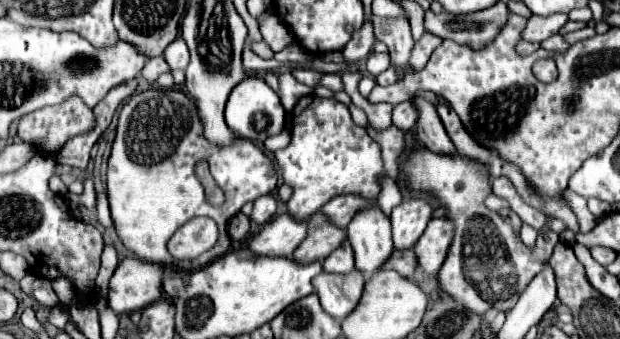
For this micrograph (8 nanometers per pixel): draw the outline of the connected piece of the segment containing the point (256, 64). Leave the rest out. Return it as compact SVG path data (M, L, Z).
M248 39L246 41L246 47L244 47L244 53L242 53L242 61L244 61L244 69L246 71L278 71L280 67L284 67L282 63L278 63L276 59L270 59L270 61L264 61L262 57L258 57L252 49L250 49L250 43L256 43L258 39Z

